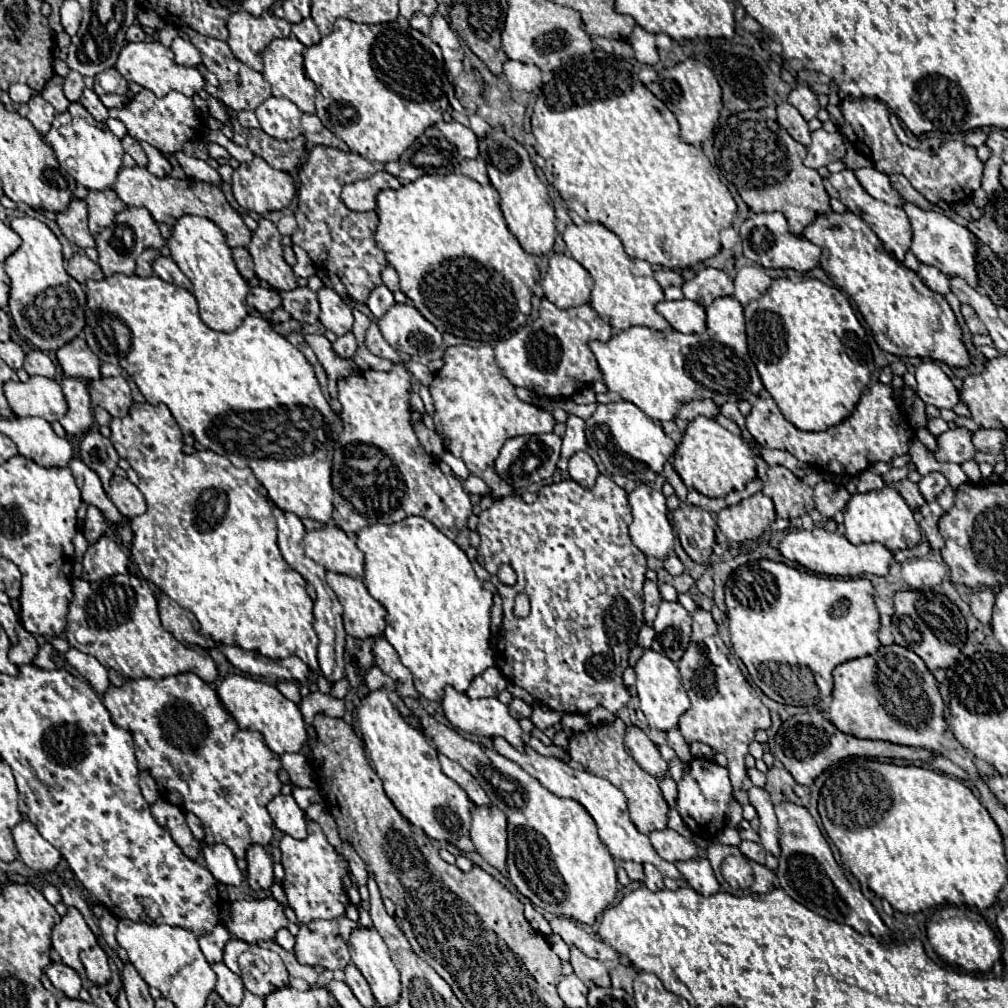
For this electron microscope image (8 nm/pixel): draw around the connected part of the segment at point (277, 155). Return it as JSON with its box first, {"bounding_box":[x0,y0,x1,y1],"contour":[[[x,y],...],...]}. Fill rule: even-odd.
{"bounding_box":[231,119,305,172],"contour":[[[231,119],[231,124],[235,133],[243,134],[247,138],[249,150],[261,158],[265,158],[273,168],[283,170],[283,172],[297,172],[301,162],[303,162],[303,152],[305,152],[305,136],[299,136],[291,142],[283,142],[283,140],[275,140],[267,134],[263,134],[263,130],[251,130],[251,128],[243,128],[237,119]]]}

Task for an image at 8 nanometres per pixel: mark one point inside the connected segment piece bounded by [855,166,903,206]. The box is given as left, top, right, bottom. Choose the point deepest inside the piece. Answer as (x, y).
(876, 183)

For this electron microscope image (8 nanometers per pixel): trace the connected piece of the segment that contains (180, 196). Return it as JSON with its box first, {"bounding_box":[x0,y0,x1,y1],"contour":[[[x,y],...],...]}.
{"bounding_box":[113,168,251,248],"contour":[[[121,168],[119,176],[113,184],[113,190],[119,194],[119,198],[129,204],[129,206],[145,206],[151,216],[155,218],[155,222],[165,222],[165,224],[173,224],[179,216],[183,214],[197,214],[197,216],[205,216],[211,222],[215,222],[225,238],[227,238],[227,246],[229,248],[239,248],[239,246],[249,246],[251,242],[251,230],[245,226],[243,218],[237,214],[237,210],[231,208],[231,204],[225,200],[221,188],[213,186],[213,184],[205,184],[199,180],[175,180],[175,178],[155,178],[147,168]]]}

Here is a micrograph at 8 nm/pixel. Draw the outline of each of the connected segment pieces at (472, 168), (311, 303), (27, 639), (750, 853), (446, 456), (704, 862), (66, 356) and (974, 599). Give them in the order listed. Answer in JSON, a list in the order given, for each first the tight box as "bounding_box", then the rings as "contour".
[{"bounding_box":[461,160,489,186],"contour":[[[463,160],[461,162],[461,172],[469,178],[473,178],[475,182],[479,182],[481,186],[487,186],[489,184],[489,178],[487,178],[487,170],[485,170],[485,164],[483,160]]]},{"bounding_box":[281,288,319,324],"contour":[[[295,288],[289,292],[281,292],[283,308],[303,324],[315,324],[319,316],[317,294],[309,288]]]},{"bounding_box":[9,628,39,666],"contour":[[[19,628],[17,632],[19,632],[19,644],[9,650],[9,660],[15,666],[33,664],[33,660],[37,658],[37,652],[39,652],[39,644],[25,628]]]},{"bounding_box":[739,842,765,864],"contour":[[[741,842],[739,850],[753,862],[759,862],[759,864],[765,864],[765,850],[761,844],[757,842]]]},{"bounding_box":[441,450,467,480],"contour":[[[445,450],[445,452],[443,452],[443,456],[441,456],[441,460],[443,460],[443,462],[447,462],[447,464],[451,466],[451,470],[453,470],[453,474],[455,474],[455,476],[459,476],[461,480],[465,480],[465,478],[467,478],[467,468],[465,468],[465,464],[463,464],[459,458],[455,458],[451,452],[447,452],[447,450]]]},{"bounding_box":[675,856,721,898],"contour":[[[705,856],[685,860],[685,862],[675,862],[675,866],[687,878],[691,888],[695,892],[703,894],[705,898],[709,898],[711,894],[715,894],[715,890],[721,888],[715,874],[713,874],[713,868],[711,868],[711,864],[709,864],[709,860]]]},{"bounding_box":[57,338,101,380],"contour":[[[75,338],[61,350],[57,350],[57,360],[65,372],[65,376],[99,380],[101,378],[101,362],[95,358],[95,352],[87,346],[85,338]]]},{"bounding_box":[969,588,995,624],"contour":[[[989,588],[971,594],[971,600],[969,600],[971,612],[973,612],[973,614],[977,616],[977,620],[983,622],[983,624],[989,624],[989,622],[991,622],[993,604],[995,604],[995,594],[993,594],[993,590],[989,590]]]}]

